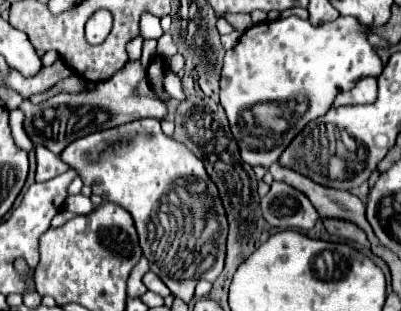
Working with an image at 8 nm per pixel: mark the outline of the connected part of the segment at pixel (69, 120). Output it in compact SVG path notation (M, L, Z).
M138 61L126 63L124 69L120 69L114 77L100 81L94 91L82 91L82 93L58 93L38 105L24 101L20 109L24 111L24 131L32 139L34 145L44 145L52 153L60 155L72 141L96 133L98 131L98 117L100 117L100 131L118 127L122 123L130 123L134 119L142 117L156 117L164 119L166 115L166 105L156 99L148 97L138 97L134 95L136 83L144 77L146 73L142 71Z

